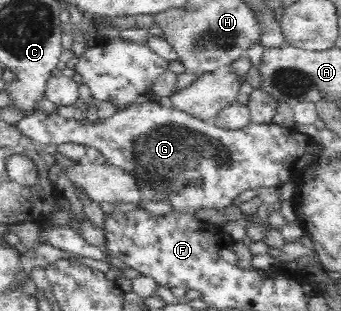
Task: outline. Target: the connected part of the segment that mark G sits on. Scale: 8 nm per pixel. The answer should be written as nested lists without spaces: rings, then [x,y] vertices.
[[[141,100],[119,109],[115,114],[96,121],[79,122],[74,118],[63,118],[58,113],[35,110],[16,123],[21,133],[44,147],[55,143],[65,146],[93,146],[106,157],[106,162],[125,170],[135,179],[143,201],[167,201],[172,211],[194,215],[201,209],[225,209],[231,207],[239,193],[261,187],[281,187],[285,183],[299,184],[303,173],[315,165],[325,153],[325,145],[310,135],[297,132],[276,123],[250,122],[241,129],[222,128],[205,121],[168,103],[162,104]]]

